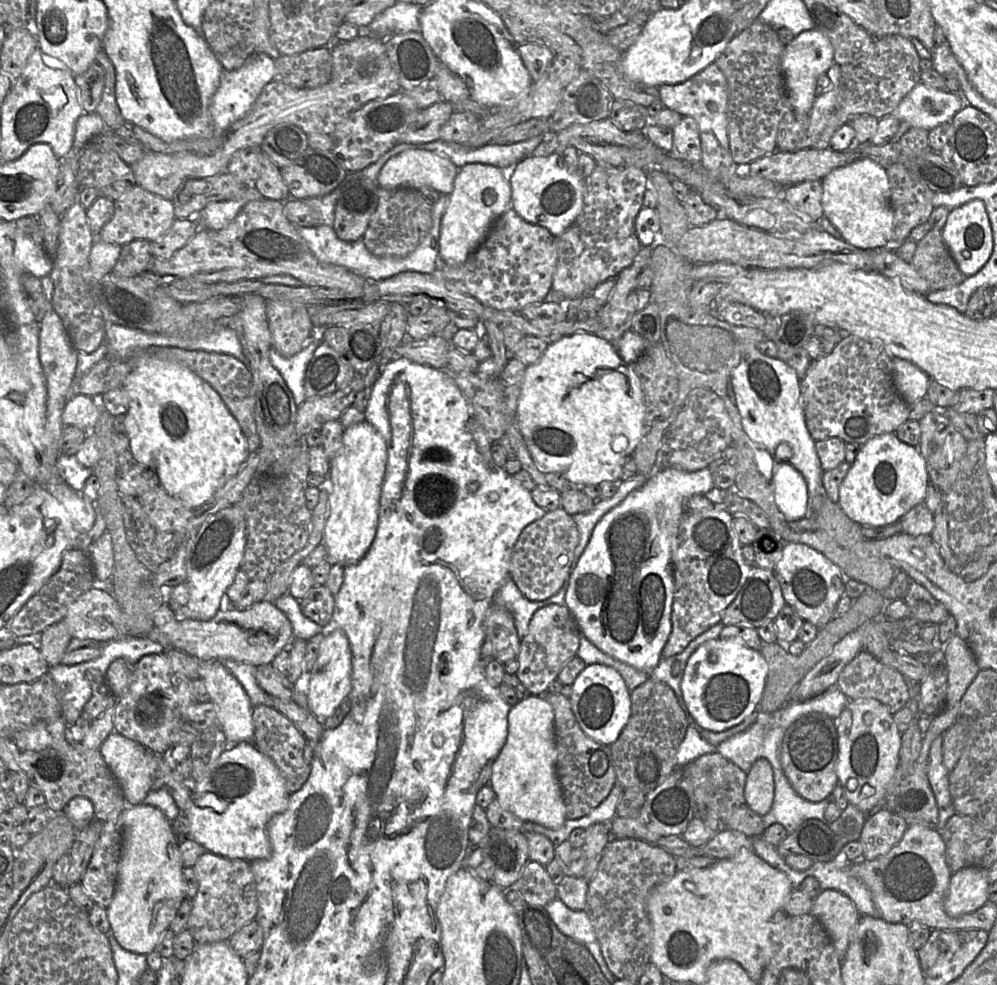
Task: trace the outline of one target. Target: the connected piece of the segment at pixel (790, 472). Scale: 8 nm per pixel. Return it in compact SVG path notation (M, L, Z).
M789 463L774 464L773 490L776 504L789 520L806 516L809 492L803 475Z

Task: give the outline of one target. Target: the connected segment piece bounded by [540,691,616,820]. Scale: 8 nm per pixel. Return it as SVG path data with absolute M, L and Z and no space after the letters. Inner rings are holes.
M548 691L540 696L543 696L554 711L557 747L556 773L563 792L566 819L576 820L588 815L598 807L616 785L611 748L587 737L575 718L569 698L561 693L552 694Z

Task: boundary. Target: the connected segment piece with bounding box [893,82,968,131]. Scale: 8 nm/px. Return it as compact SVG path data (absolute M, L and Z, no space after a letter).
M918 82L901 100L893 114L910 127L929 131L949 122L964 105L968 104L958 94Z

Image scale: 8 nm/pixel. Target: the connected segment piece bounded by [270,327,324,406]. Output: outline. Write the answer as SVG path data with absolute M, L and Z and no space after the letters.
M315 327L312 341L294 356L285 357L273 347L270 350L270 361L292 392L297 406L301 406L307 399L305 392L306 369L315 350L323 342L323 329L324 327Z

